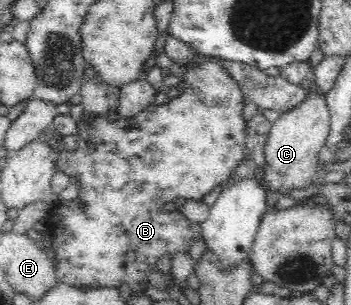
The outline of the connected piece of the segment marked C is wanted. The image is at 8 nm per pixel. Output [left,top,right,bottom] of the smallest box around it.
[259,91,331,206]

